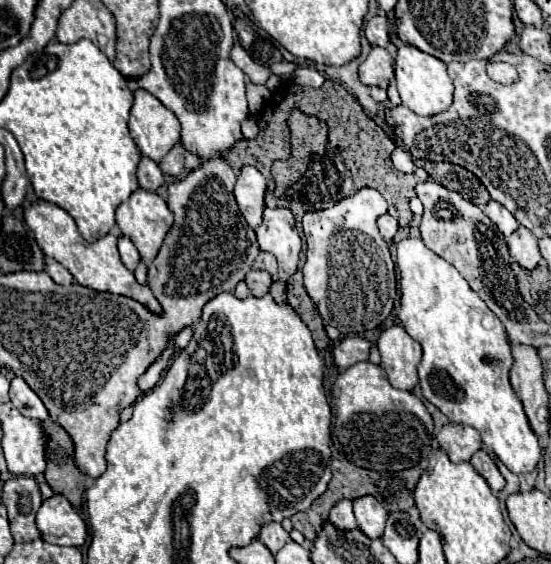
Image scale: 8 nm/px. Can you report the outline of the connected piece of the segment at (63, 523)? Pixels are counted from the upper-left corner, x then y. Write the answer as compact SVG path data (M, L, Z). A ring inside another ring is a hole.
M61 494L43 500L41 510L37 512L37 528L45 542L57 546L79 548L87 538L85 522Z

